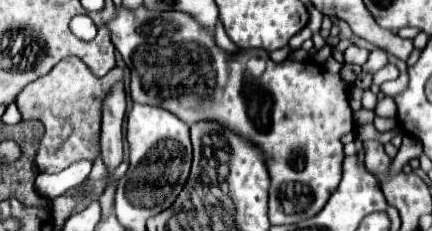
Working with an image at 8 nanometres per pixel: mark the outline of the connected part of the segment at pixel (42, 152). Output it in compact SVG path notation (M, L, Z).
M65 57L47 75L29 83L25 91L17 95L23 119L39 119L45 127L35 157L35 165L41 173L59 173L77 159L95 159L95 145L91 145L91 137L95 137L101 129L99 93L103 93L103 81L107 89L107 85L113 85L119 79L123 79L123 71L119 67L99 79L79 57Z

